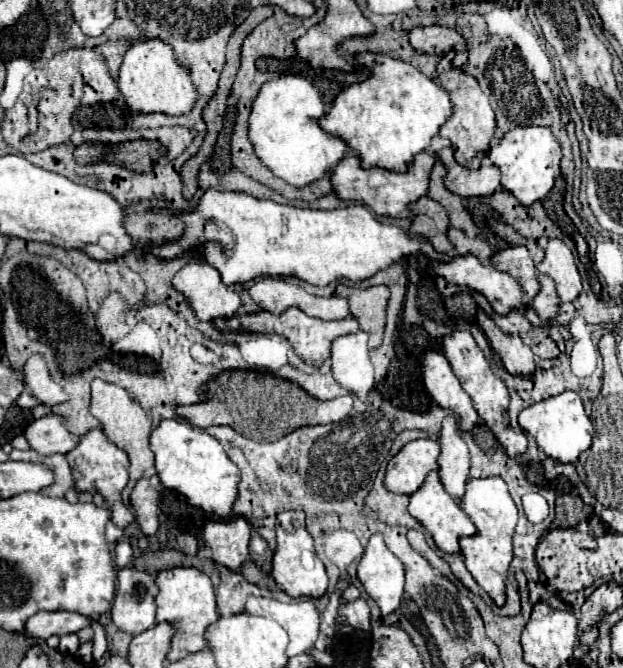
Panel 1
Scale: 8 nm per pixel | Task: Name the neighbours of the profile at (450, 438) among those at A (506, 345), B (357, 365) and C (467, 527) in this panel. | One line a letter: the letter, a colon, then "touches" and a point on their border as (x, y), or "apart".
A: apart
B: apart
C: touches (445, 488)

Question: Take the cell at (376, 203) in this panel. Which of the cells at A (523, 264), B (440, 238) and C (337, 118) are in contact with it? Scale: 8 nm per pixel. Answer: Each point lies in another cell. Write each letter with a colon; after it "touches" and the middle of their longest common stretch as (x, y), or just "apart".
A: apart
B: touches (414, 202)
C: touches (408, 167)

